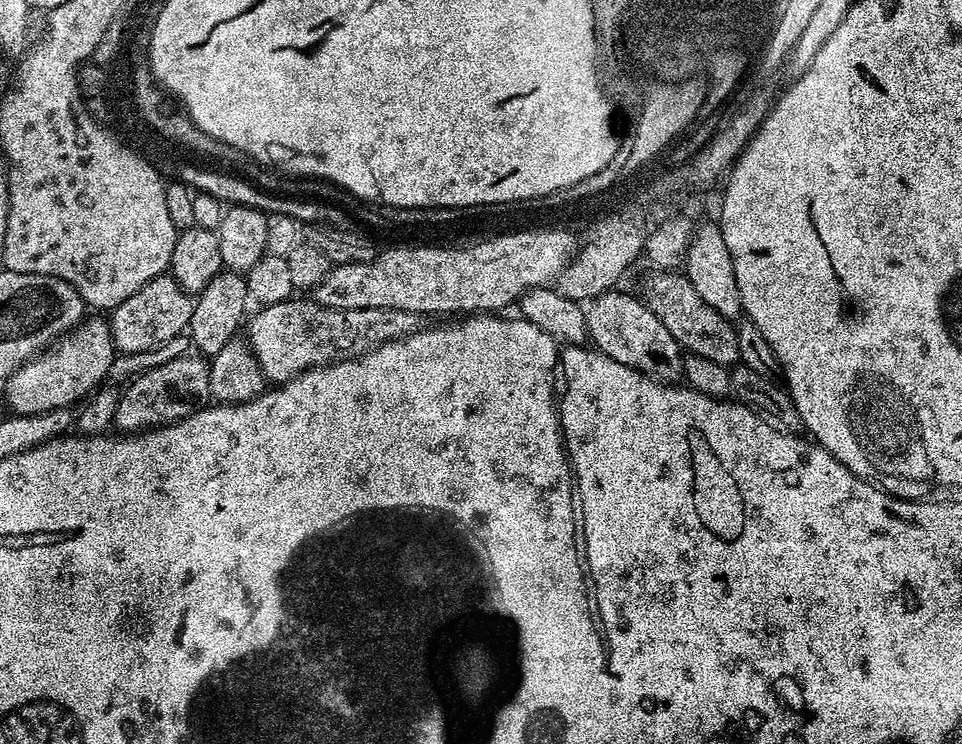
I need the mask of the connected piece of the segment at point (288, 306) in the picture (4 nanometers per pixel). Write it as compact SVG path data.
M312 298L265 304L259 311L253 320L251 317L247 321L246 339L264 372L265 381L276 386L309 372L311 368L322 368L339 360L355 360L387 340L400 340L410 335L422 324L422 316L418 312L389 308L327 308Z

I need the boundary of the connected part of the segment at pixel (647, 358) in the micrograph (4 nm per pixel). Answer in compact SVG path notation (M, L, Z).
M618 291L604 292L587 305L588 337L591 343L614 358L614 362L622 362L622 366L630 366L651 380L679 381L684 375L684 356L679 342L674 340L643 299L636 297L635 300Z

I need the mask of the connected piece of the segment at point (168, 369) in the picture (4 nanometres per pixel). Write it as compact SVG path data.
M189 354L141 372L127 385L128 389L120 392L115 427L121 433L135 434L150 428L163 428L166 424L177 424L190 414L199 412L210 400L208 366L209 361L205 357Z

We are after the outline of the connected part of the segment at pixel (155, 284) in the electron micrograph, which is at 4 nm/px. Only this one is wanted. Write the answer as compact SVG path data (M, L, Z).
M171 274L154 278L146 282L146 286L138 290L138 294L126 298L126 302L111 309L112 341L121 353L154 350L154 346L170 342L170 338L181 335L187 329L193 303L193 297L185 292Z

